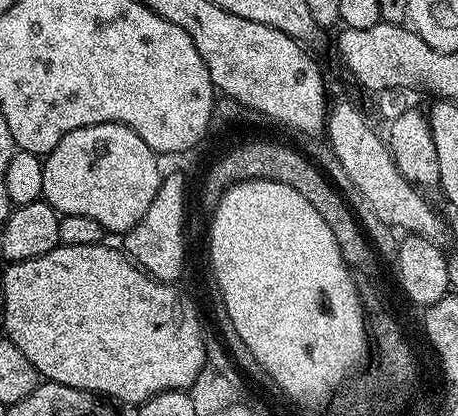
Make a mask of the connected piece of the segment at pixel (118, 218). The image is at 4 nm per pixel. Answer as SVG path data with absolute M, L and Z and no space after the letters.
M102 123L73 129L43 159L42 198L60 216L93 217L104 232L132 231L157 197L160 156L133 129Z

